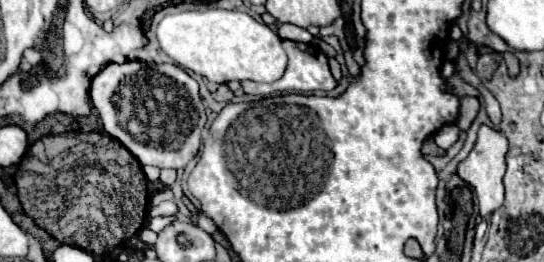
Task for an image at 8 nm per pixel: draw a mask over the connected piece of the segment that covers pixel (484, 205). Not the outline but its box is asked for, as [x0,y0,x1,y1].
[457,126,507,216]

